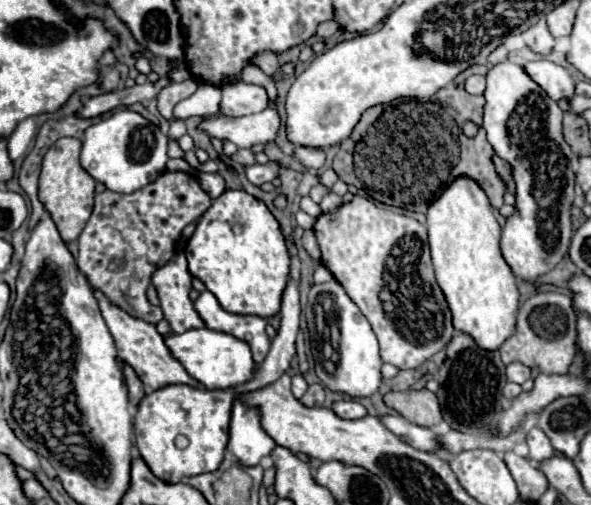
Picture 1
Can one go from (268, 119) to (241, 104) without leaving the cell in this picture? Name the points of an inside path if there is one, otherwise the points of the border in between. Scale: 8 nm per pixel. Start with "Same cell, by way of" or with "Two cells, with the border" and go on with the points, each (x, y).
Two cells, with the border (219, 113), (221, 115), (228, 116), (229, 118), (242, 118), (242, 116), (258, 114), (258, 112), (262, 112), (262, 110), (265, 110), (268, 107)

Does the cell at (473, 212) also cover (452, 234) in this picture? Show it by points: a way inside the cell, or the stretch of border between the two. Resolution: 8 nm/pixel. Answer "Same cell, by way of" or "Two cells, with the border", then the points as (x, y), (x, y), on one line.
Same cell, by way of (463, 225)

